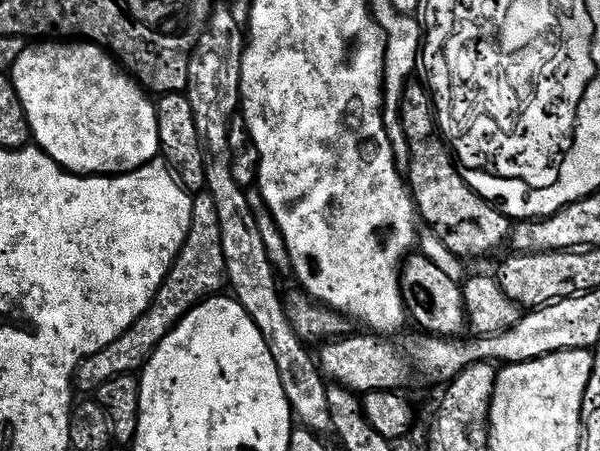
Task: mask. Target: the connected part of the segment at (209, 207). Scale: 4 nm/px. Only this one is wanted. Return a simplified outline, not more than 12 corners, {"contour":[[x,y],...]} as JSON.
{"contour":[[193,196],[191,230],[153,304],[77,367],[95,394],[140,373],[197,304],[226,287],[219,210]]}

